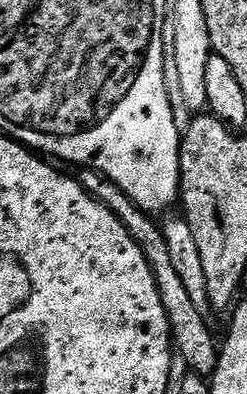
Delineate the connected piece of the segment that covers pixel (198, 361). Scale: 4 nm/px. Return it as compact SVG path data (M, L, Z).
M83 169L78 172L77 178L83 186L83 190L92 199L99 200L103 206L108 207L122 221L136 245L143 250L143 256L146 257L155 278L157 293L161 297L161 305L165 309L167 320L171 326L172 352L187 351L186 370L197 375L210 377L217 369L217 361L219 360L217 339L215 343L214 337L211 336L211 327L207 324L206 319L208 316L201 309L197 309L197 305L193 305L189 292L185 290L185 285L181 285L181 277L177 277L177 269L173 269L173 261L169 258L169 249L165 245L160 224L158 222L155 224L151 220L154 218L148 212L136 207L134 201L116 183L108 181L104 175Z

